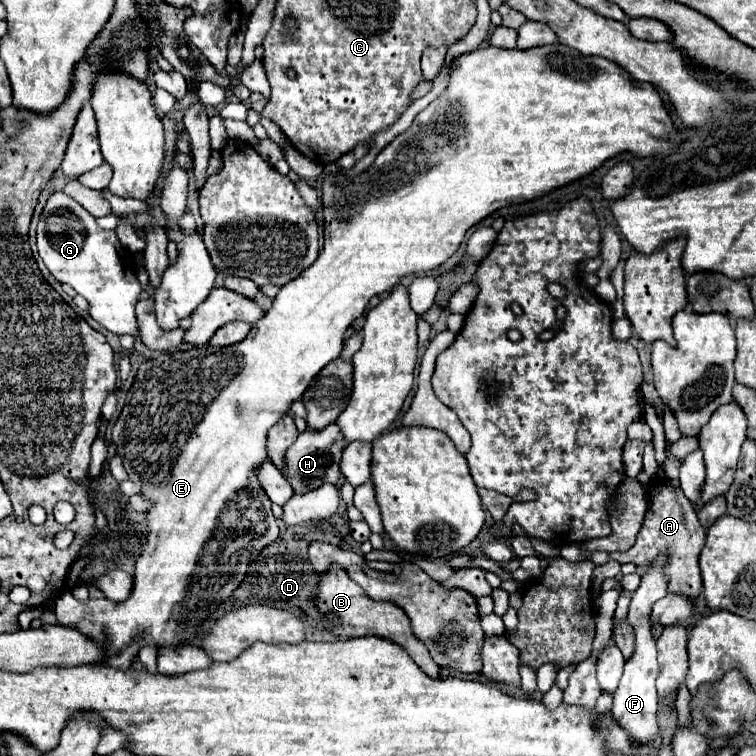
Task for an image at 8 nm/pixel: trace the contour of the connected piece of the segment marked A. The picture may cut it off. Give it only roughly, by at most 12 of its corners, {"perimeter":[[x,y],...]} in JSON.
{"perimeter":[[661,480],[627,552],[561,548],[571,561],[633,562],[647,568],[671,552],[669,592],[701,596],[699,554],[705,546],[695,508]]}

